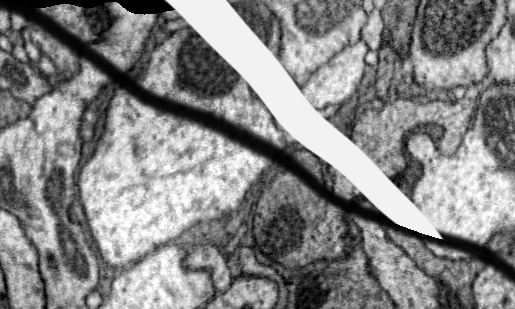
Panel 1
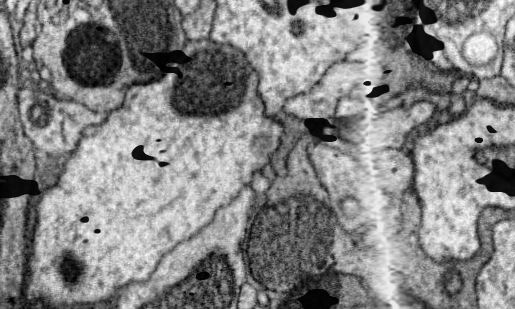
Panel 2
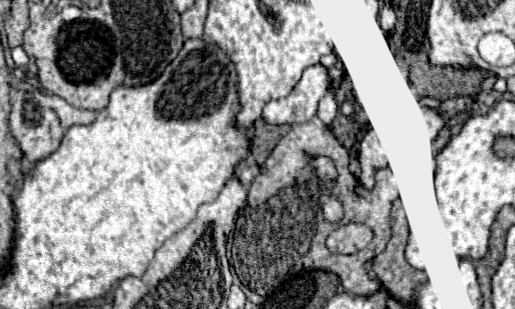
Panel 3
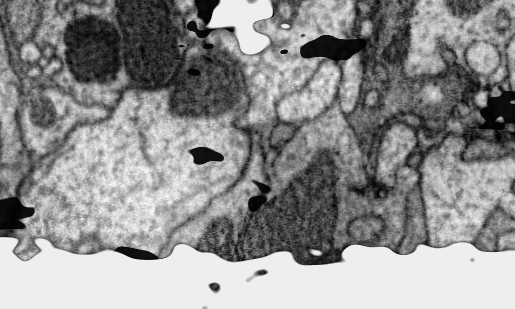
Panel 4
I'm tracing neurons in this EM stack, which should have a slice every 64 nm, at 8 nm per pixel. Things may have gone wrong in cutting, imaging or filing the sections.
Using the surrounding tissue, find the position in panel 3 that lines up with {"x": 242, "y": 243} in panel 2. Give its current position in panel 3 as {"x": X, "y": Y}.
{"x": 228, "y": 242}

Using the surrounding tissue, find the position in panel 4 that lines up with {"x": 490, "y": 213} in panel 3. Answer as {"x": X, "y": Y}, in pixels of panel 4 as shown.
{"x": 477, "y": 218}

